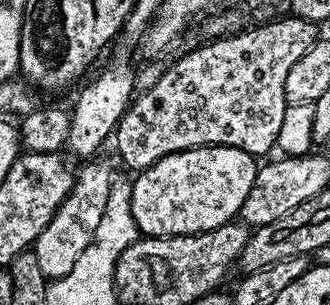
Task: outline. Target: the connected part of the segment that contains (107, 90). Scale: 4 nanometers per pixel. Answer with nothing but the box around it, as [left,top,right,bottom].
[64,58,135,160]

